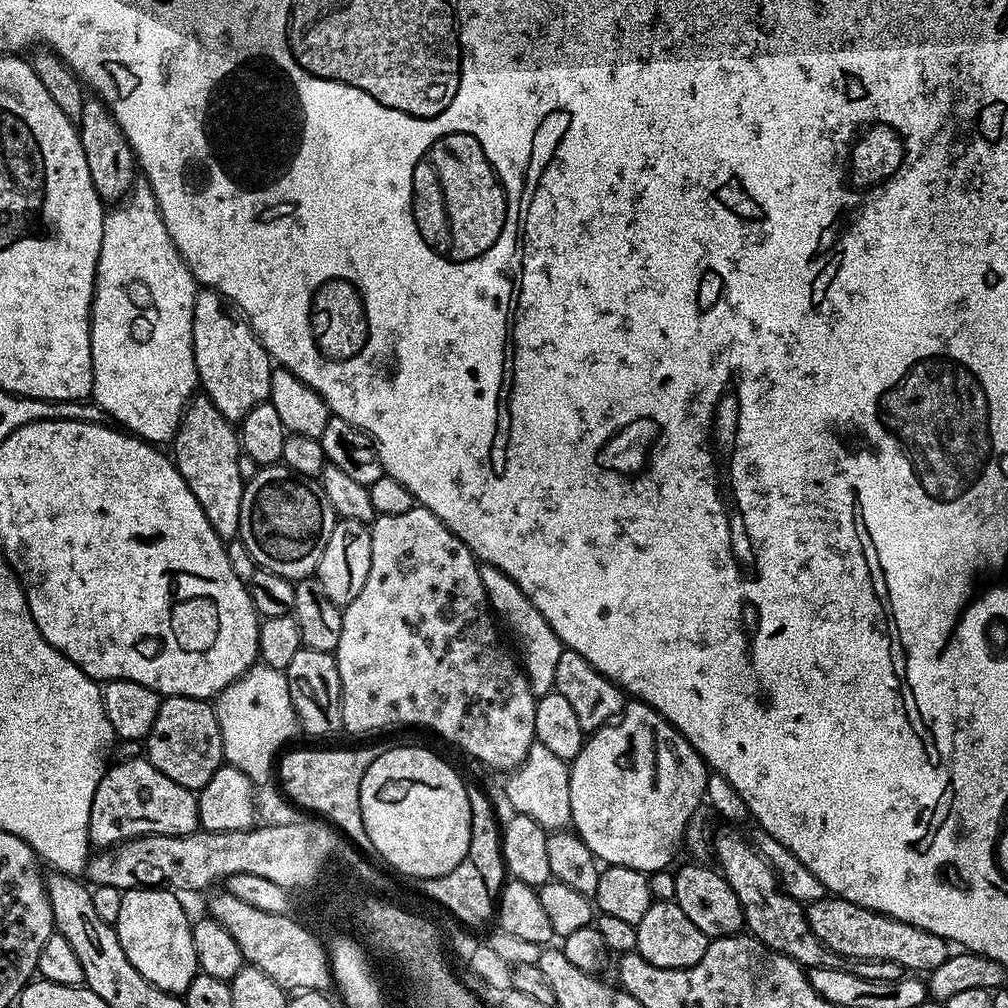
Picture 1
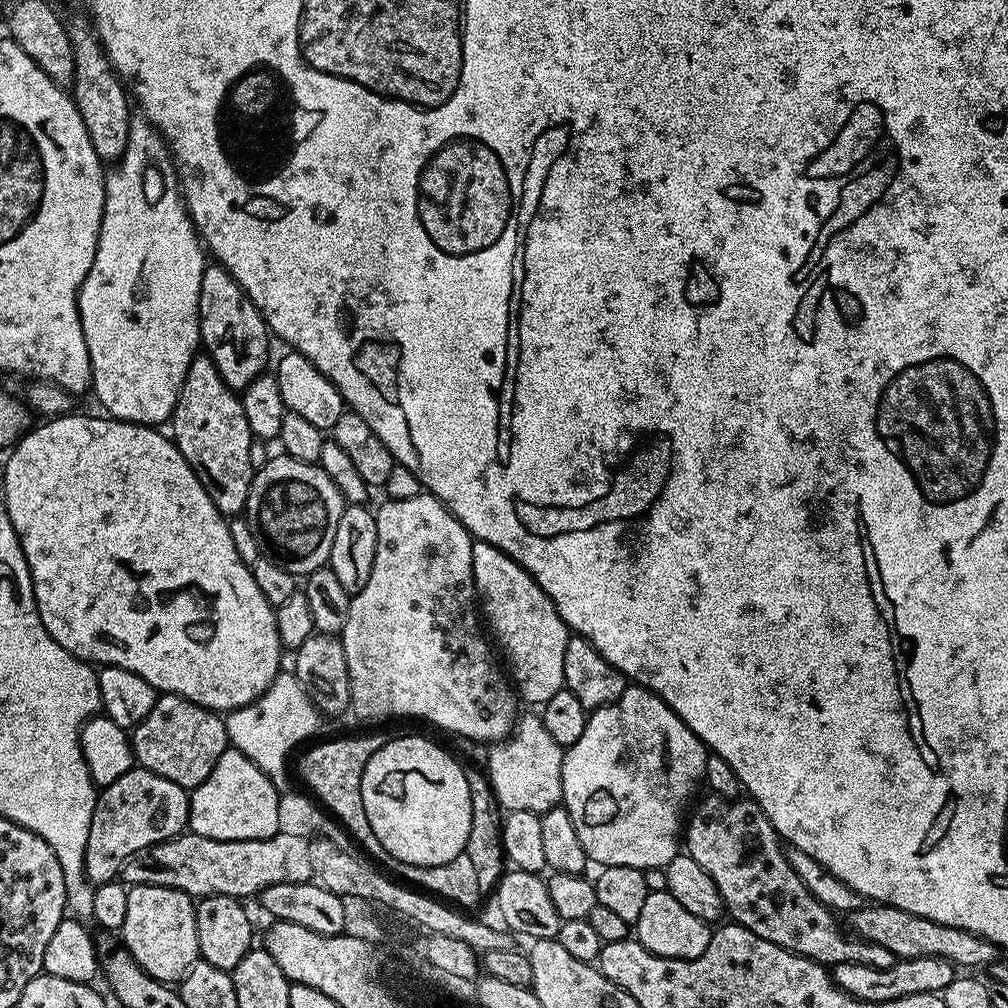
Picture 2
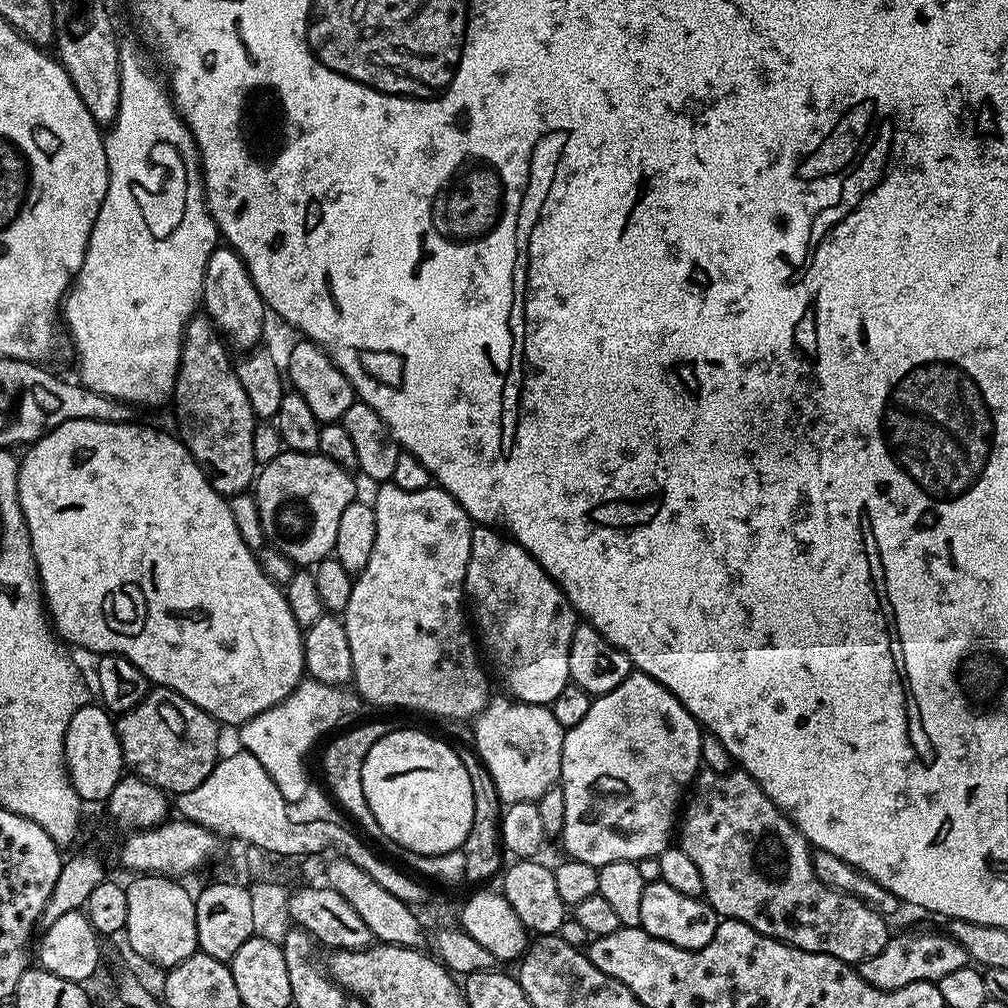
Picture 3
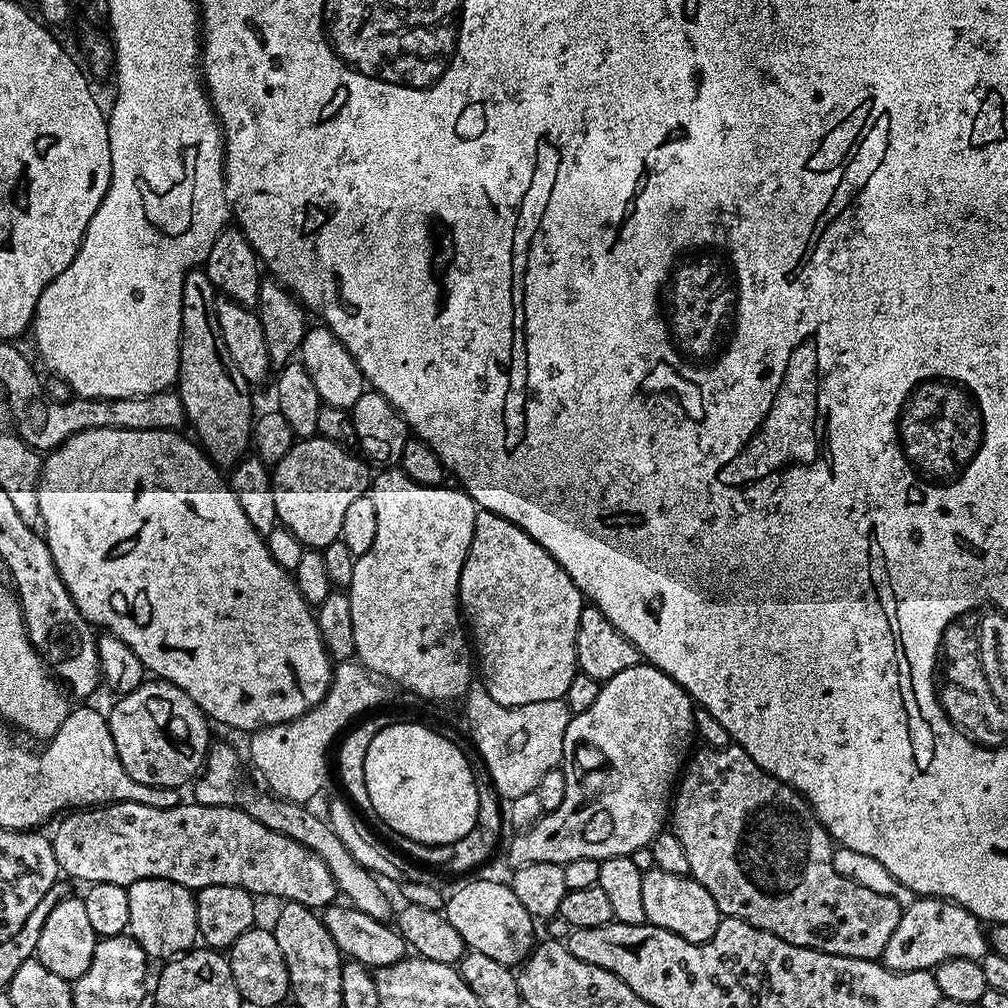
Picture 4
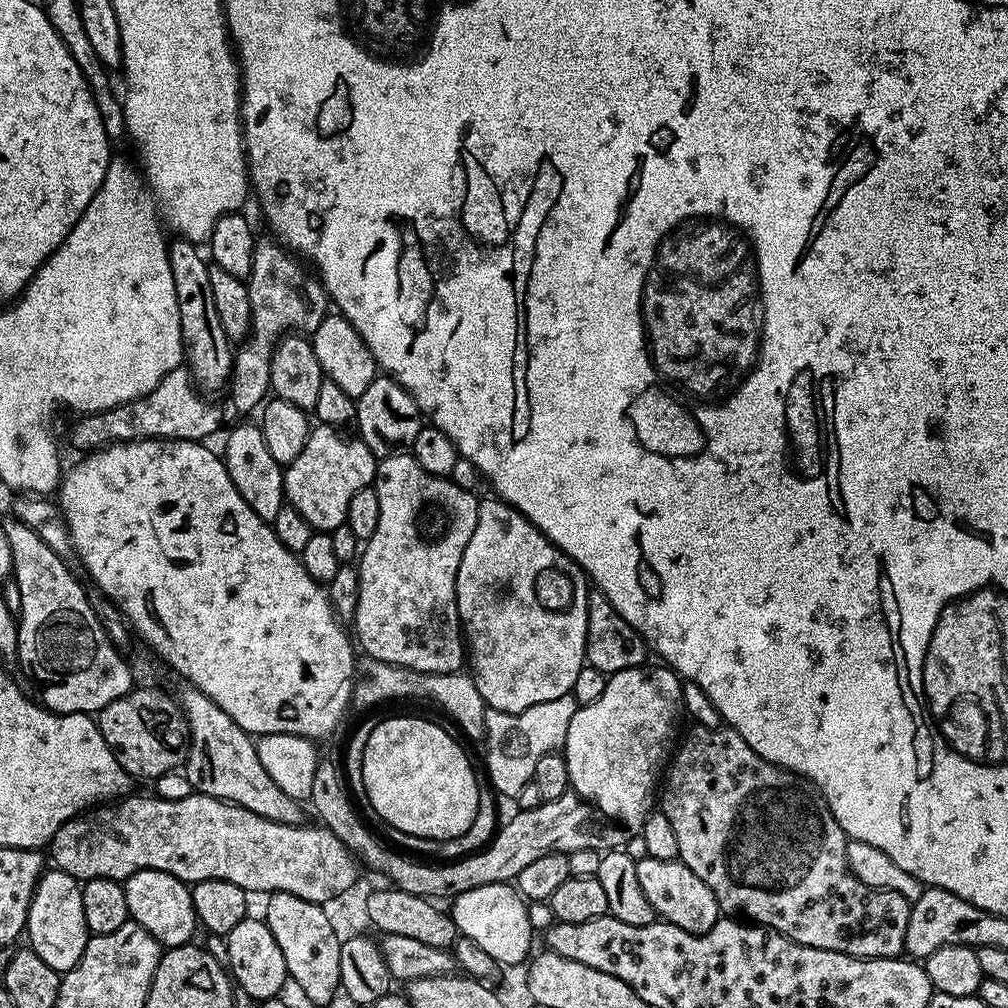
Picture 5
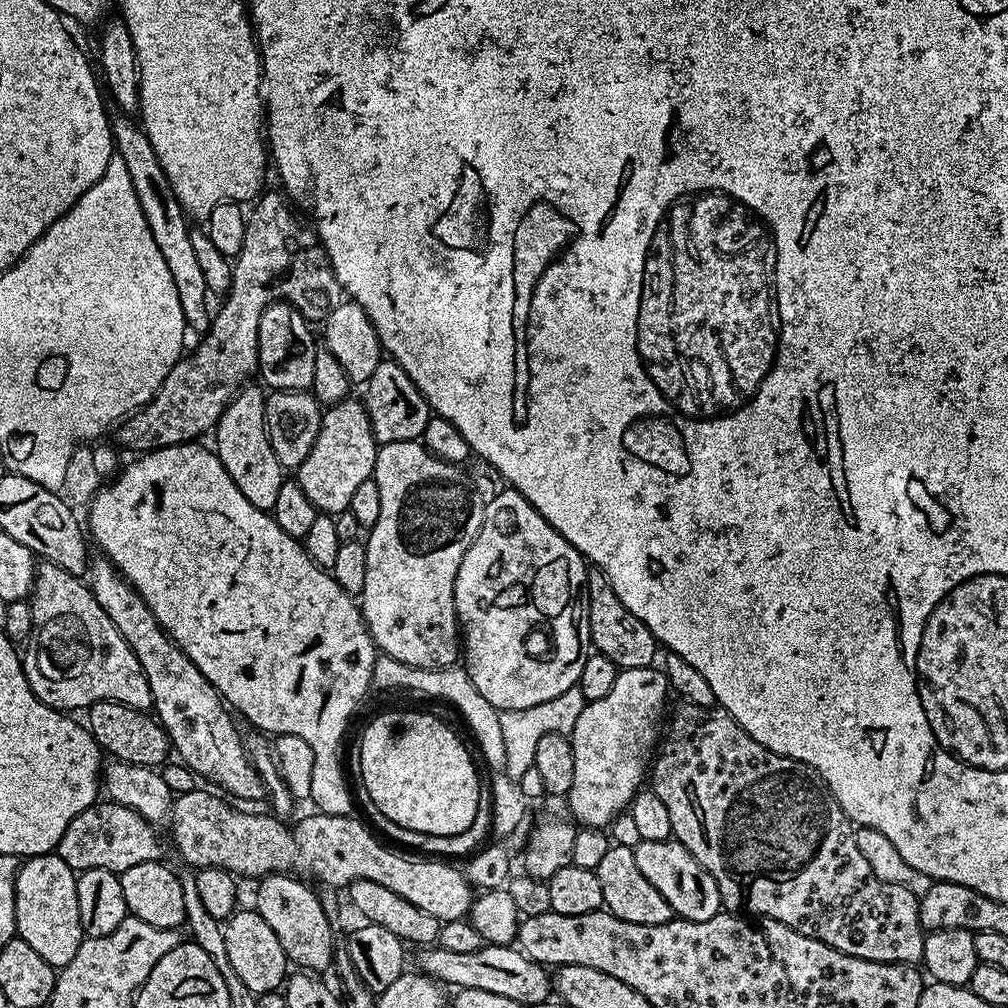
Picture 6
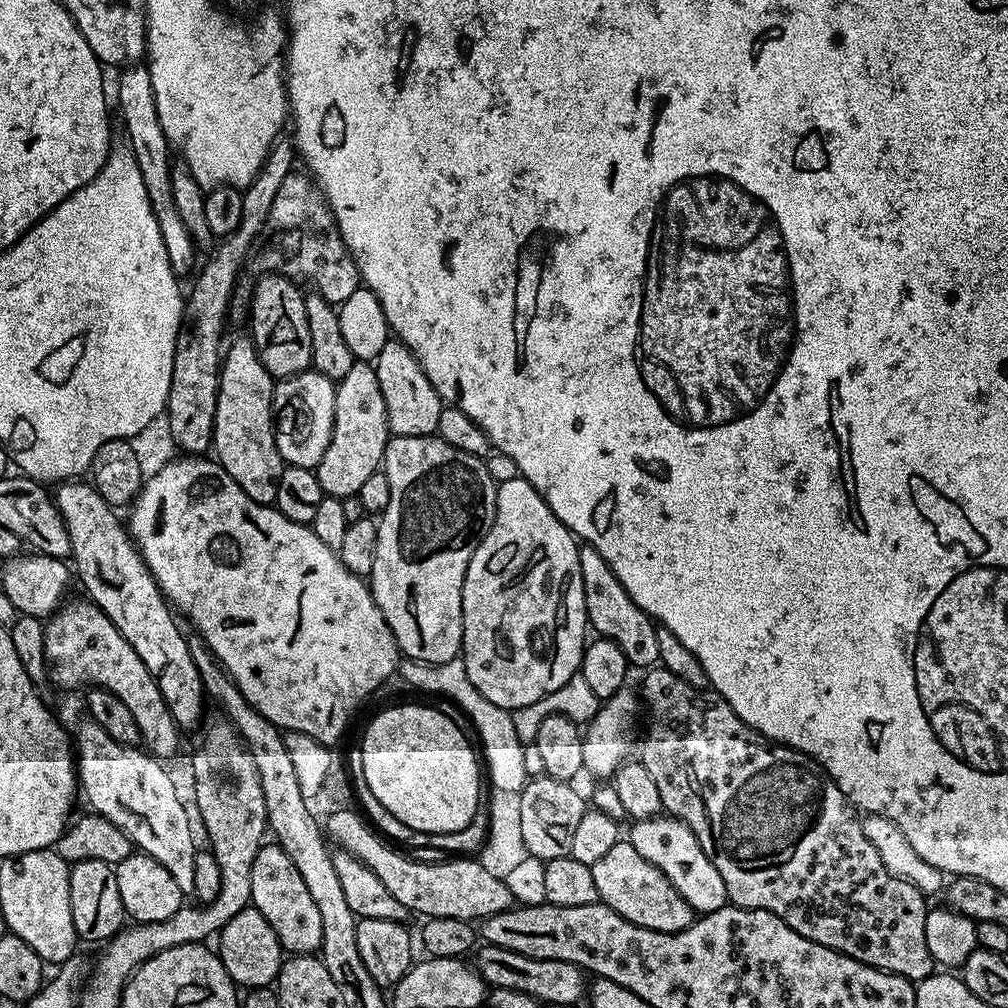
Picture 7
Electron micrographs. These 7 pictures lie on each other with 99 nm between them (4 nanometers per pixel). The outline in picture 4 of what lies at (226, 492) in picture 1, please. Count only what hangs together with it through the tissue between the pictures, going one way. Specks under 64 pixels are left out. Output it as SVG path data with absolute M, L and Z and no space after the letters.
M193 270L182 282L182 322L180 323L180 374L178 391L184 419L196 433L195 439L217 466L234 466L244 459L252 439L253 389L242 378L218 326L217 291L208 273Z

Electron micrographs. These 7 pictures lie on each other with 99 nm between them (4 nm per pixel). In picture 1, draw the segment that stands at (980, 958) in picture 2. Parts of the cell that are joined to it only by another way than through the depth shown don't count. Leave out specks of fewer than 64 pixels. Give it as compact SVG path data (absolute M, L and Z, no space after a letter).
M825 895L823 900L807 905L806 911L810 930L814 930L818 942L839 956L898 962L898 966L909 973L927 974L938 970L938 966L942 966L950 954L949 941L938 934L930 934L930 930L922 930L922 926L910 926L910 922L872 912L854 902L846 902L841 896Z

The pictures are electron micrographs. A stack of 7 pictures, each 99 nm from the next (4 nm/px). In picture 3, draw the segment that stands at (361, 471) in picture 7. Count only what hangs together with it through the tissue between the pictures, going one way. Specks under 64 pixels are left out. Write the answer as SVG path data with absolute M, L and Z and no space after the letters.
M283 451L274 462L263 465L254 481L254 495L259 518L264 530L264 539L271 547L284 552L298 566L315 566L335 549L338 538L338 522L342 510L357 499L353 473L348 472L338 462L321 456L319 452Z

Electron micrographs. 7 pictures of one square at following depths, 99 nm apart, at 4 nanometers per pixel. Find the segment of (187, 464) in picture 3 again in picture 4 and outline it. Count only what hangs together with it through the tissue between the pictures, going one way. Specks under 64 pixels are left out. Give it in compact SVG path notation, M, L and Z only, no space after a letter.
M103 428L102 430L82 430L66 442L62 442L43 457L40 469L38 490L39 523L44 524L42 535L48 543L50 554L54 558L54 566L58 566L58 574L70 590L70 598L74 598L74 606L88 619L88 623L103 630L109 636L116 636L143 662L145 669L153 677L178 686L204 711L209 721L225 724L228 728L237 728L240 732L251 734L271 724L290 722L302 714L306 714L328 692L334 671L333 661L320 637L313 609L302 598L293 573L282 570L274 558L270 558L270 550L264 545L264 537L254 526L250 526L250 518L242 514L242 506L238 502L231 483L220 477L221 469L212 463L207 452L195 439L180 436L179 431L159 428L158 430L122 430L121 428Z

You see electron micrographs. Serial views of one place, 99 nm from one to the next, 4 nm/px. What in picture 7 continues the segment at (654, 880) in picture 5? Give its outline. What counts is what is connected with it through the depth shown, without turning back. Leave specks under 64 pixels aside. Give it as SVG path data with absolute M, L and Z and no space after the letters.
M661 814L649 820L635 821L631 827L632 829L629 832L627 829L626 832L628 843L634 846L634 850L638 850L638 854L642 854L642 858L646 858L646 862L650 862L650 866L658 866L658 870L662 870L662 874L666 874L666 878L670 878L670 886L674 886L674 890L678 890L678 894L682 894L682 898L686 898L693 913L717 912L729 903L726 882L722 882L722 874L718 874L714 862L710 862L710 858L706 858L706 850L702 850L702 846L698 846L698 838L694 838L694 832L690 830L690 826L683 824L675 816Z

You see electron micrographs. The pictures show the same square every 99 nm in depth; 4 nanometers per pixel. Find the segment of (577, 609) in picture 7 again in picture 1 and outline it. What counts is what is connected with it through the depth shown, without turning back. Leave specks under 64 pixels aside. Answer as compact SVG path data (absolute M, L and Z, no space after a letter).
M480 564L480 577L482 586L488 592L488 607L498 617L499 623L503 627L505 624L509 634L516 639L515 651L518 653L518 660L524 673L528 675L530 690L537 698L553 691L556 687L554 673L558 666L558 658L562 658L565 649L558 634L550 630L550 622L546 622L546 618L538 614L534 602L530 602L530 598L526 598L526 594L522 594L519 586L506 574L502 574L502 570L489 564Z

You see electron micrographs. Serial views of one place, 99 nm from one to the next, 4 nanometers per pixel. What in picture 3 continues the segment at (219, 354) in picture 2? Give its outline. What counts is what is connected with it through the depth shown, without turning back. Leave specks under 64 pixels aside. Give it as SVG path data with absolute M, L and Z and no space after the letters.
M216 247L210 254L210 262L206 262L202 308L216 323L216 331L226 337L233 349L255 349L264 336L264 299L258 294L258 286L254 286L254 278L250 278L250 270L232 248Z

